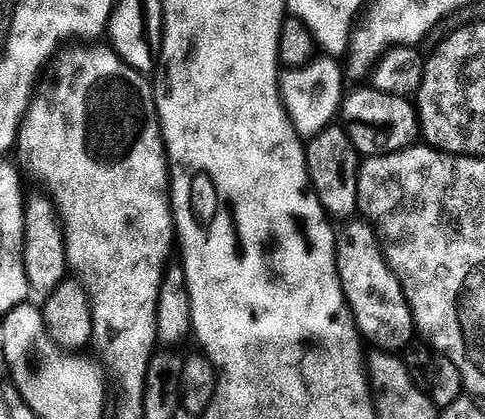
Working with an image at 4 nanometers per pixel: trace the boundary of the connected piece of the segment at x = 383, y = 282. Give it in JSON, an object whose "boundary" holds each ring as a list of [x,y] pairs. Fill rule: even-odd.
{"boundary":[[[373,230],[367,237],[371,237],[369,239],[371,243],[357,243],[357,247],[361,247],[361,245],[365,247],[365,251],[361,251],[365,255],[361,255],[359,259],[351,259],[351,265],[347,269],[347,271],[351,271],[351,275],[341,275],[343,293],[345,300],[349,303],[349,308],[353,311],[353,320],[357,322],[357,329],[362,336],[368,342],[370,339],[378,348],[397,353],[408,348],[414,342],[413,313],[407,313],[409,298],[405,295],[405,288],[402,287],[401,280],[391,277],[391,273],[387,273],[390,265],[386,248],[380,247],[379,253],[377,253],[378,249],[375,249],[375,241],[383,241],[380,234]],[[363,289],[379,289],[379,291],[363,291]],[[397,317],[401,317],[401,319],[405,317],[407,321],[397,321]]]}

